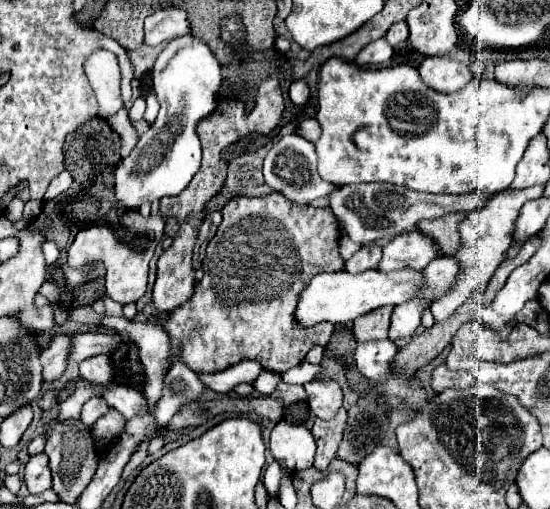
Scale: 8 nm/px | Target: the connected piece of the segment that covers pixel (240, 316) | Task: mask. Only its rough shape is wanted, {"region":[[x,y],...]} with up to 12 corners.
{"region":[[237,196],[205,276],[161,324],[197,372],[269,372],[325,346],[295,326],[339,272],[329,208]]}

